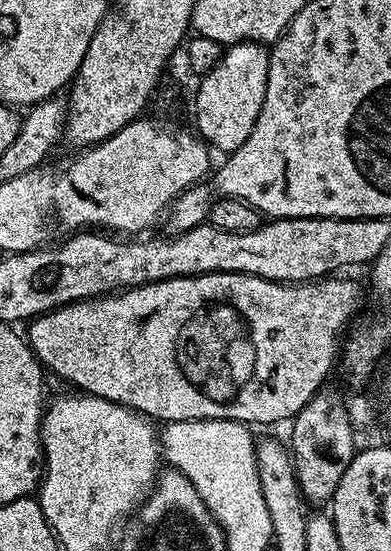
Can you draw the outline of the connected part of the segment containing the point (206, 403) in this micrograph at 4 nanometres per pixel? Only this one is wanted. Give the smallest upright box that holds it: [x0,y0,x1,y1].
[25,273,359,425]

